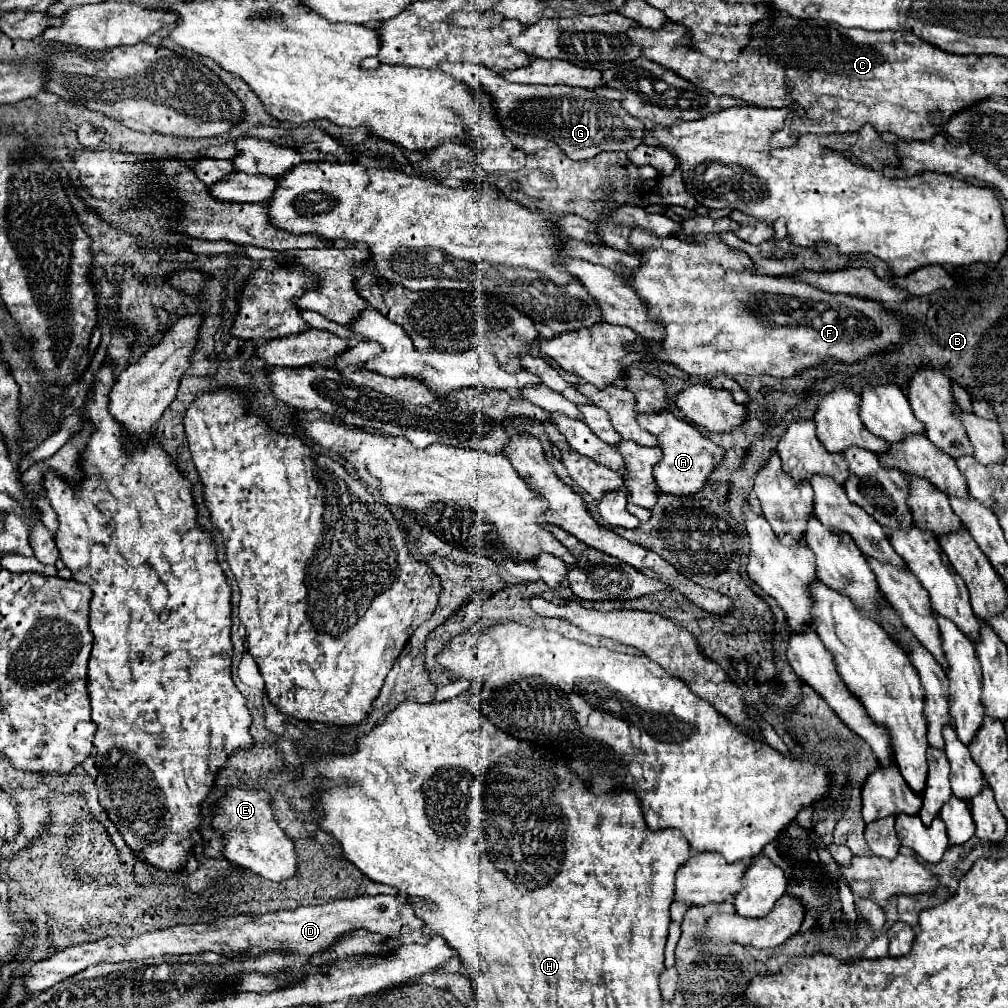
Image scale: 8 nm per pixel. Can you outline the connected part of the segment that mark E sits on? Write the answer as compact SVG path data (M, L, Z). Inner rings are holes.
M228 786L224 796L216 802L212 812L212 830L226 842L222 854L234 866L250 868L262 878L280 882L296 874L294 842L280 830L270 810L270 794L264 790L244 790L240 786Z

